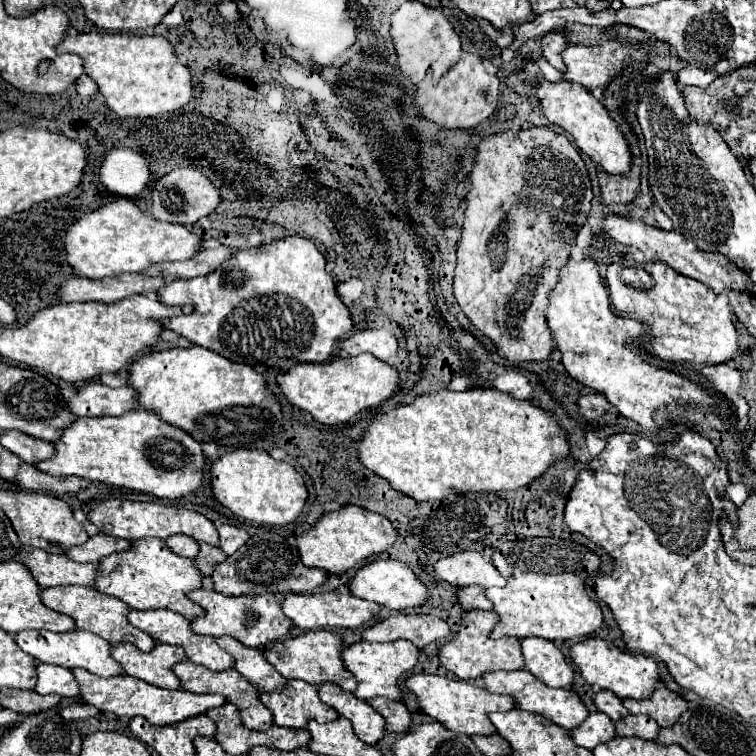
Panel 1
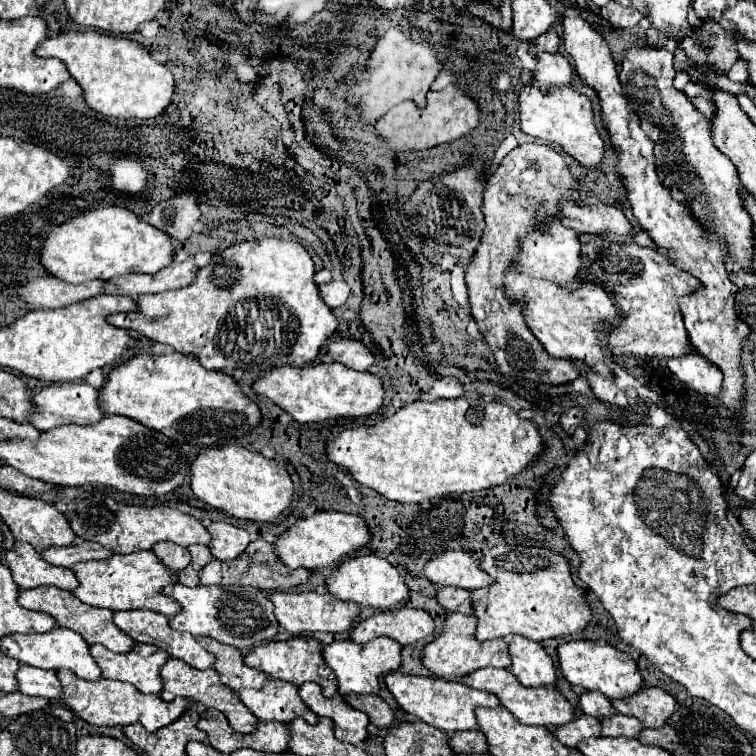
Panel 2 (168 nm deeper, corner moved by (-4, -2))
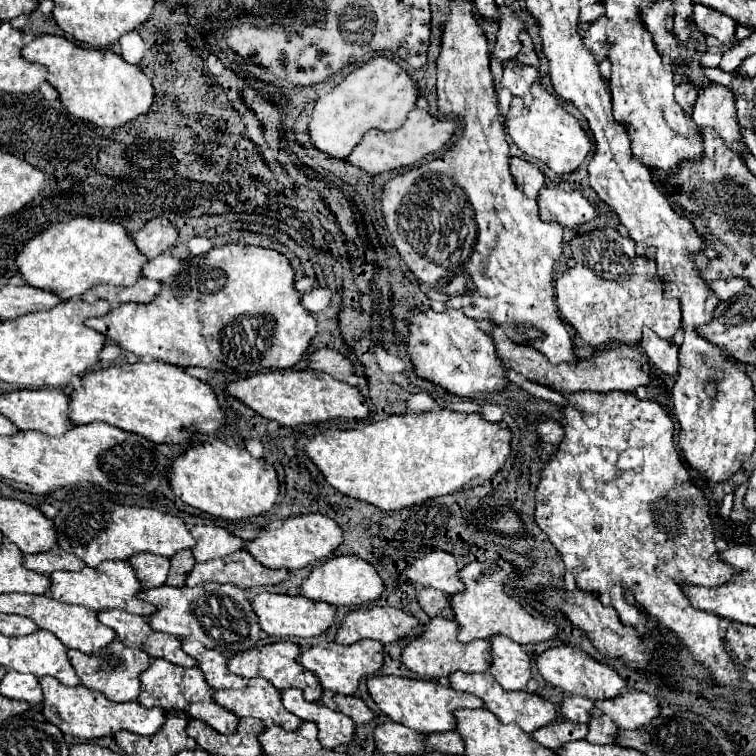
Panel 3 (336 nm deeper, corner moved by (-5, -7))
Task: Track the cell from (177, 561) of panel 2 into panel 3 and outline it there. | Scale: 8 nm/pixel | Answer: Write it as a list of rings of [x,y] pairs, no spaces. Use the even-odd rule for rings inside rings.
[[[141,552],[137,556],[133,556],[131,560],[137,576],[141,578],[145,588],[157,588],[163,586],[167,582],[169,576],[169,564],[171,560],[165,556],[157,556],[151,552]]]

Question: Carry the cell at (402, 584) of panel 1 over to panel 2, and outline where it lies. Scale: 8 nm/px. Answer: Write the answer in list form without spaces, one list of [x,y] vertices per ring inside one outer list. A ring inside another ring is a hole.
[[[356,555],[356,557],[342,559],[338,569],[326,577],[326,589],[336,599],[342,599],[342,601],[348,599],[358,605],[370,605],[376,609],[396,607],[400,605],[402,599],[408,597],[408,587],[404,583],[404,577],[388,561],[376,555]]]

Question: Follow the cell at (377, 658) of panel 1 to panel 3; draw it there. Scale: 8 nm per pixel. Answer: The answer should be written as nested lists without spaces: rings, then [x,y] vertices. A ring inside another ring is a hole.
[[[361,640],[357,644],[351,644],[351,646],[337,646],[337,644],[323,642],[323,644],[317,644],[309,650],[305,650],[301,654],[299,662],[319,678],[319,682],[325,690],[331,690],[335,694],[353,696],[353,694],[357,694],[361,680],[365,680],[365,678],[369,678],[381,670],[381,666],[383,666],[383,644],[373,642],[373,640]]]

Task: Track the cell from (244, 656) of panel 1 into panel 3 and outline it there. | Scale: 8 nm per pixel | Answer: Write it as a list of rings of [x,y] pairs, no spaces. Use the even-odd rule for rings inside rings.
[[[181,638],[183,650],[199,662],[199,668],[205,674],[205,680],[215,690],[241,690],[247,684],[247,678],[231,674],[227,668],[227,660],[213,650],[207,650],[195,638]]]

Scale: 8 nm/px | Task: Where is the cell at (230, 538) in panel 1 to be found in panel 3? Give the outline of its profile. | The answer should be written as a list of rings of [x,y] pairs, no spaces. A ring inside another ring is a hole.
[[[193,526],[191,534],[197,540],[193,548],[193,556],[197,562],[223,558],[245,548],[245,540],[233,536],[229,530],[221,526]]]

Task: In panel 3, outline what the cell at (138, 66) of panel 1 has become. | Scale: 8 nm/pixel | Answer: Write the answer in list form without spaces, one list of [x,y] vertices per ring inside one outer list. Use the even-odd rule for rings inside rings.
[[[39,36],[35,40],[31,40],[25,48],[23,48],[23,56],[25,60],[29,62],[37,62],[37,64],[43,64],[47,66],[49,70],[49,76],[47,76],[47,82],[53,84],[59,94],[61,94],[61,102],[63,106],[77,118],[83,118],[83,120],[89,120],[97,126],[109,126],[109,128],[119,128],[119,126],[125,126],[127,122],[135,120],[137,116],[143,116],[151,110],[153,102],[155,102],[155,88],[149,80],[149,76],[141,70],[141,66],[137,64],[129,64],[125,62],[119,54],[111,52],[111,50],[105,50],[105,48],[83,48],[63,36]]]

